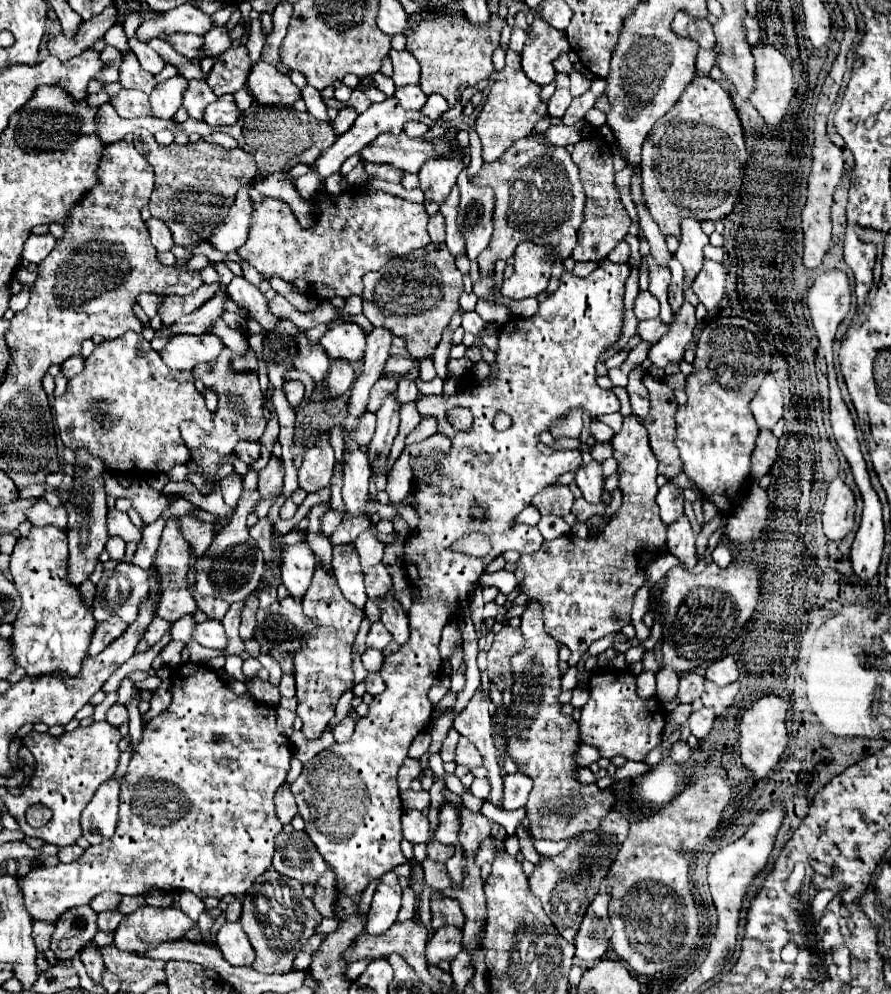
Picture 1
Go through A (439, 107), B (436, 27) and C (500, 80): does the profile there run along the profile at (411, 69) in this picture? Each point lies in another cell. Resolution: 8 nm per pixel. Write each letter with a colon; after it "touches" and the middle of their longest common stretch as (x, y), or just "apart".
A: apart
B: touches (418, 64)
C: apart

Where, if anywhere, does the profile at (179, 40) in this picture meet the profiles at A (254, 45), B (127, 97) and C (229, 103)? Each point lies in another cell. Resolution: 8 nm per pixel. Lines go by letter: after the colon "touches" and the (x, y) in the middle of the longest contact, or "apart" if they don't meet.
A: apart
B: apart
C: apart

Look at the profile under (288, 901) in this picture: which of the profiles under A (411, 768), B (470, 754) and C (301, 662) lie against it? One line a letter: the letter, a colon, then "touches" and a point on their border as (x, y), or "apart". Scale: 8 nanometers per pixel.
A: apart
B: apart
C: apart

